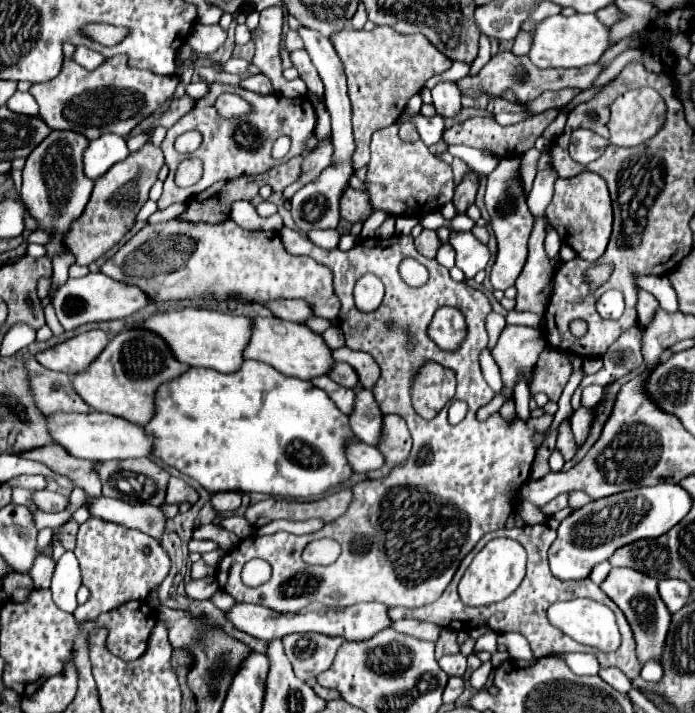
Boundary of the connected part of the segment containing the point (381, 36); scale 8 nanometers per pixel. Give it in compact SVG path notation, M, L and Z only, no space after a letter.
M377 26L375 30L345 28L331 42L345 64L345 76L349 86L349 98L353 104L353 134L357 140L357 152L353 154L353 168L361 168L369 162L369 140L379 128L387 128L399 120L411 96L415 96L425 82L451 68L451 60L441 54L425 36L397 34L389 26Z

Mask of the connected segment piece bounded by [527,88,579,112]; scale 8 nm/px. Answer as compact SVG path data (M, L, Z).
M563 88L563 90L557 90L557 92L551 92L551 90L549 90L549 92L543 92L537 100L529 102L527 108L529 108L531 112L545 112L545 110L549 110L549 108L563 108L563 106L567 106L577 94L579 94L577 88Z

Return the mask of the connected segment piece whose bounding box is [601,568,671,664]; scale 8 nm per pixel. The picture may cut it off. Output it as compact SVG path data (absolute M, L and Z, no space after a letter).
M613 568L607 576L607 580L601 584L601 590L621 608L627 622L631 624L639 662L641 664L645 664L649 660L661 662L665 640L669 634L669 624L671 624L671 612L665 608L665 602L659 596L657 580L643 572L637 572L633 568Z

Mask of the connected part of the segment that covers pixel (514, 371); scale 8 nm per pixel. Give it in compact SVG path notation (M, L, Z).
M505 326L497 346L491 352L501 368L503 384L513 390L523 374L529 386L539 354L545 350L545 346L547 344L541 330L529 326Z

